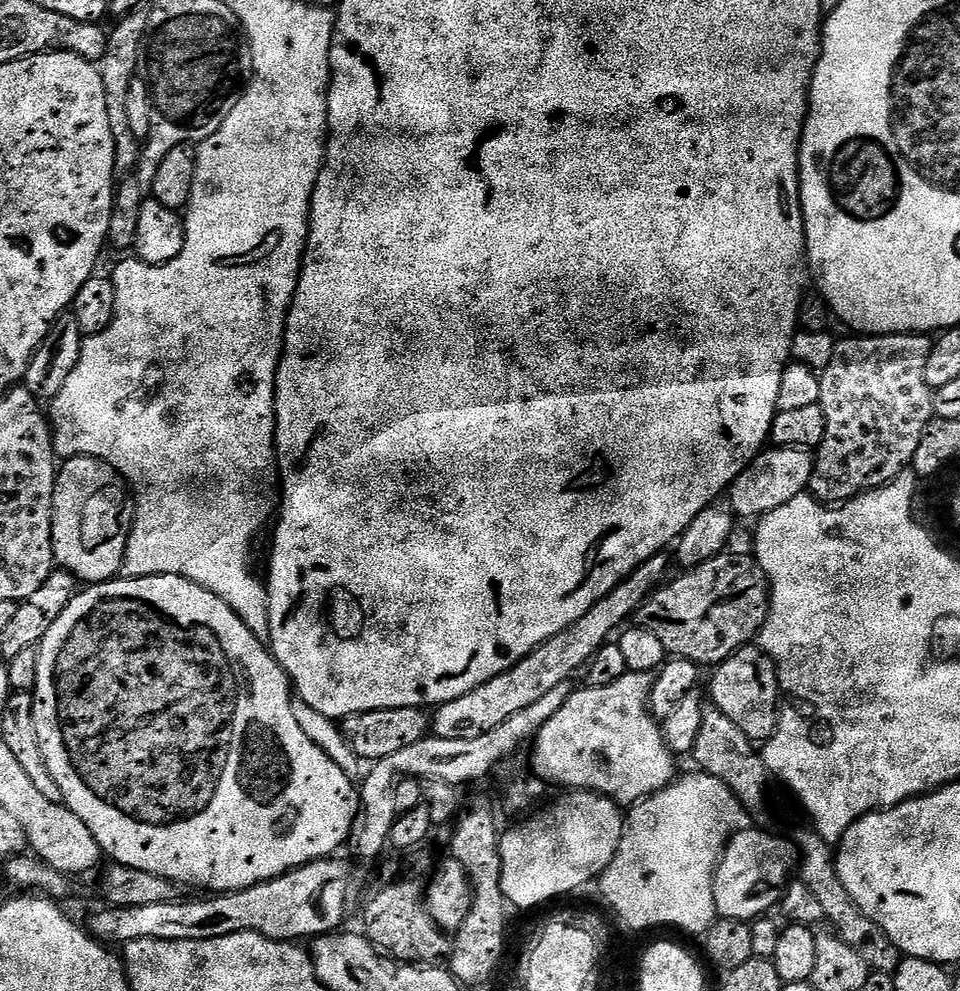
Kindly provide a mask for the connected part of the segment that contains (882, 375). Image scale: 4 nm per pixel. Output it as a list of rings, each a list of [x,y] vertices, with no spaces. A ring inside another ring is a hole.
[[[890,332],[881,337],[871,334],[848,334],[845,340],[836,340],[834,354],[830,362],[819,373],[820,377],[820,398],[819,405],[824,415],[824,437],[814,452],[814,467],[812,469],[812,480],[810,483],[811,495],[815,496],[822,504],[829,506],[839,506],[846,500],[853,500],[862,492],[869,492],[872,488],[880,488],[884,484],[897,479],[899,472],[911,465],[914,454],[918,450],[918,442],[924,437],[924,433],[929,424],[933,423],[934,413],[932,411],[932,396],[930,389],[924,383],[924,363],[928,357],[928,352],[932,348],[932,340],[927,335],[919,332]]]

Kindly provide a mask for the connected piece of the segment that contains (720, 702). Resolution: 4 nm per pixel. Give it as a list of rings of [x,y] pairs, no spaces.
[[[745,646],[739,648],[730,658],[726,658],[722,663],[715,665],[712,676],[712,701],[711,703],[730,722],[738,725],[738,730],[742,734],[749,736],[754,742],[767,742],[776,733],[776,728],[780,724],[780,696],[782,700],[782,689],[780,687],[780,677],[776,670],[776,664],[765,654],[764,649],[759,646]]]

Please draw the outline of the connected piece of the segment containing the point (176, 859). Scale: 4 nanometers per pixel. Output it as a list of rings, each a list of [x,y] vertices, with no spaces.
[[[133,576],[131,578],[113,578],[105,580],[103,584],[93,584],[77,591],[76,597],[58,614],[58,622],[46,630],[44,639],[38,645],[40,657],[38,658],[38,682],[34,689],[32,705],[34,706],[34,727],[38,730],[38,742],[42,746],[42,758],[46,758],[46,766],[50,766],[50,774],[54,774],[54,782],[58,782],[58,790],[62,790],[62,801],[67,804],[69,810],[78,814],[82,822],[94,834],[94,838],[100,843],[101,853],[105,857],[111,858],[115,863],[125,864],[134,870],[146,870],[155,876],[161,876],[167,880],[175,882],[177,885],[189,884],[192,888],[205,888],[205,893],[219,894],[221,892],[237,892],[243,888],[249,888],[255,884],[261,884],[267,880],[273,880],[279,876],[285,876],[286,873],[292,872],[296,868],[301,868],[307,864],[312,864],[316,860],[326,860],[337,855],[336,852],[340,847],[349,843],[352,835],[352,827],[356,817],[361,815],[360,811],[360,793],[353,777],[347,776],[338,766],[338,762],[331,760],[321,748],[314,746],[310,738],[306,738],[306,730],[298,726],[298,718],[294,718],[294,689],[284,673],[283,666],[277,662],[275,656],[266,647],[265,641],[259,640],[258,637],[242,622],[238,613],[226,606],[222,598],[218,598],[210,590],[202,586],[190,583],[186,578],[181,576]]]

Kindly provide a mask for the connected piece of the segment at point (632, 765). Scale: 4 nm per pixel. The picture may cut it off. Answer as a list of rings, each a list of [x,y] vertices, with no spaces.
[[[629,671],[610,686],[584,686],[581,692],[580,689],[573,691],[562,710],[558,710],[558,714],[554,714],[534,738],[532,768],[537,773],[533,773],[549,785],[561,784],[564,790],[599,792],[621,806],[635,806],[668,787],[678,776],[677,757],[668,748],[664,729],[650,711],[653,679],[653,673]]]

